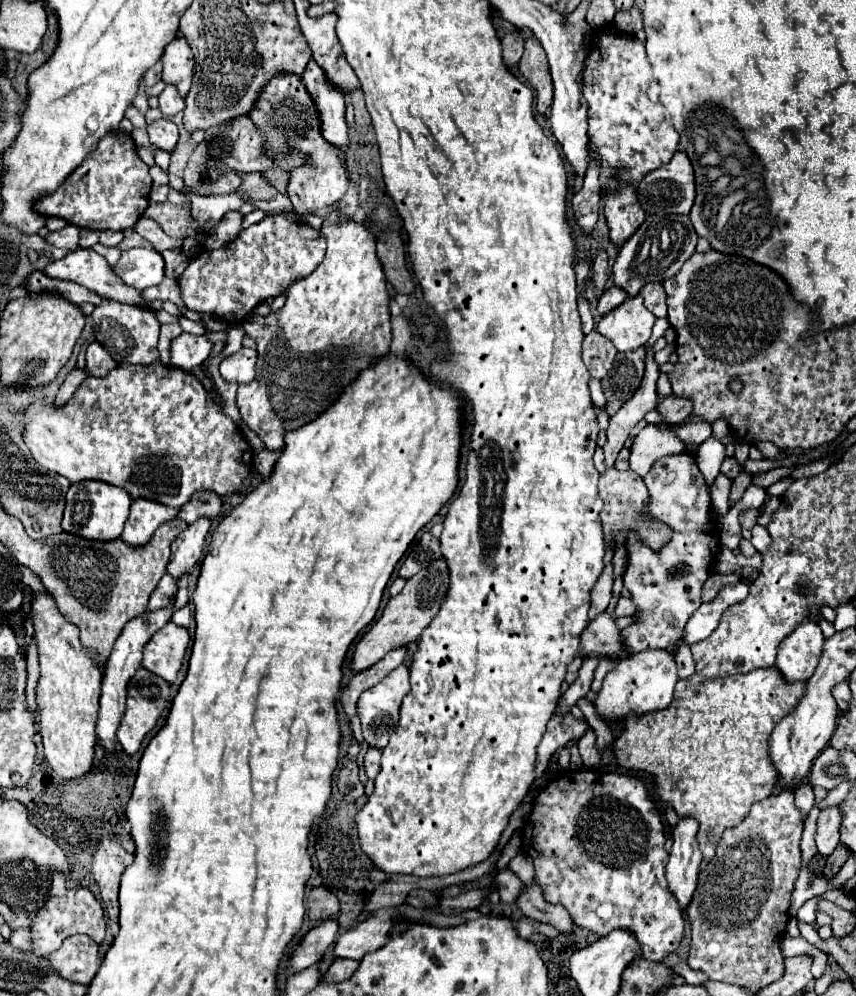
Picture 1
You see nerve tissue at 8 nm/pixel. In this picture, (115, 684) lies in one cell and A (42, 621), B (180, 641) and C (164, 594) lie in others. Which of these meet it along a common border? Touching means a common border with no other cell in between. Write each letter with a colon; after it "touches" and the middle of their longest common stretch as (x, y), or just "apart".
A: touches (98, 707)
B: touches (149, 640)
C: touches (159, 609)

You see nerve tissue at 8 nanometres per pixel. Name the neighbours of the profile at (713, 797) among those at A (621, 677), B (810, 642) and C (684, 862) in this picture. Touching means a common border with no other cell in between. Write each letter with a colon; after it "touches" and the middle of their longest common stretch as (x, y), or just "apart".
A: touches (659, 709)
B: touches (786, 679)
C: touches (695, 833)

